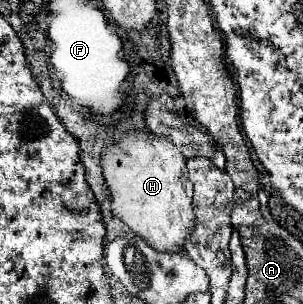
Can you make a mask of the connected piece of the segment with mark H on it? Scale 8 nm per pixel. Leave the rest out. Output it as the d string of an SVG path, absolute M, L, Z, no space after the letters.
M129 131L121 143L115 143L109 149L105 149L103 175L113 195L111 209L115 217L119 217L135 235L147 239L147 243L151 243L151 247L155 247L157 251L183 251L183 243L195 223L195 213L191 205L193 185L187 175L183 153L169 139L147 135L141 131Z

